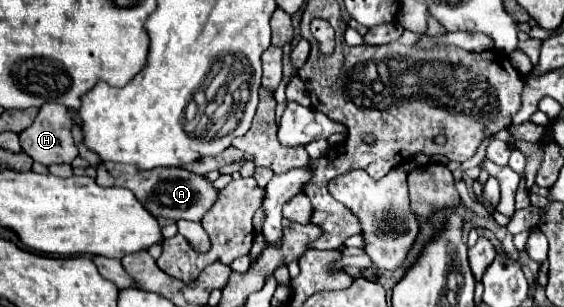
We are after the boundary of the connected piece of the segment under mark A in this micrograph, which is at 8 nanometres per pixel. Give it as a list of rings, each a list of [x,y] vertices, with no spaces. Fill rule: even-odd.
[[[100,163],[98,165],[98,177],[96,183],[102,187],[124,187],[130,189],[136,199],[154,215],[154,217],[166,217],[172,221],[188,219],[188,221],[200,221],[202,215],[214,205],[218,199],[218,191],[212,187],[210,181],[206,181],[202,175],[190,173],[180,167],[170,169],[150,169],[142,171],[136,165],[122,165],[122,163]]]

